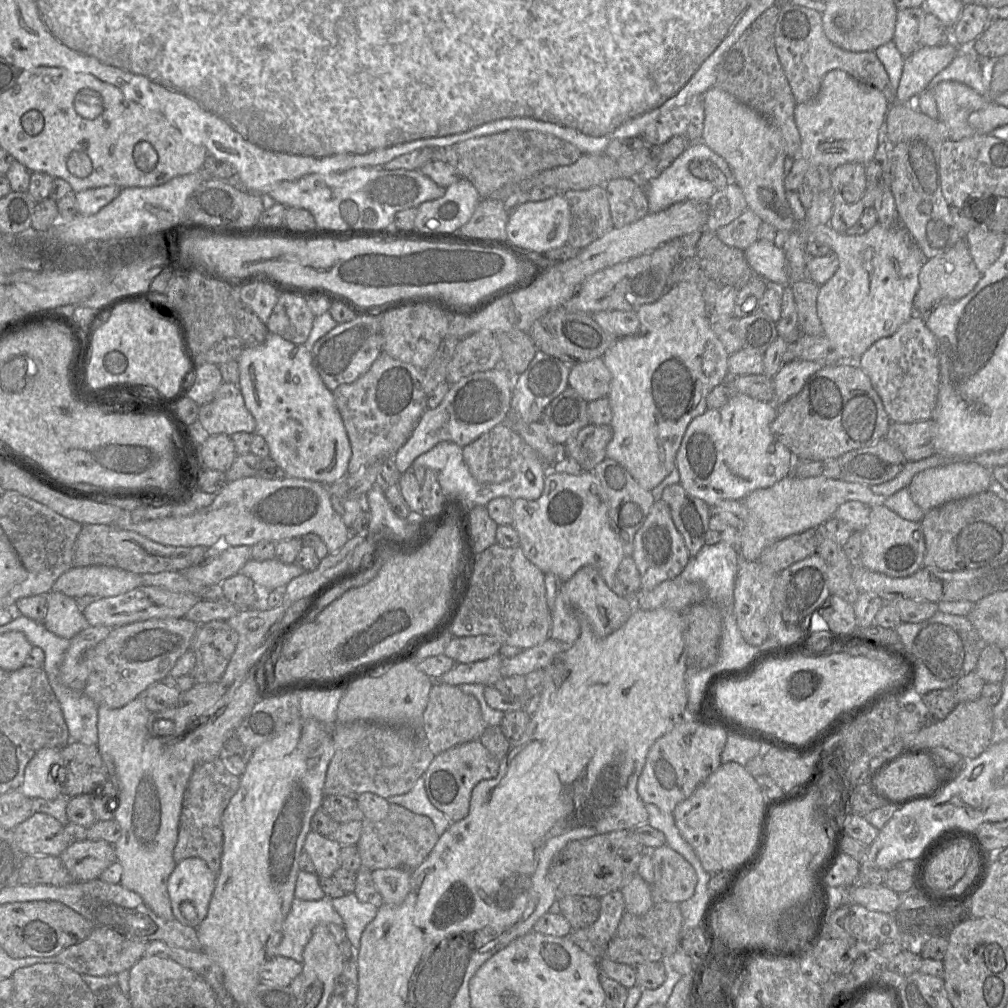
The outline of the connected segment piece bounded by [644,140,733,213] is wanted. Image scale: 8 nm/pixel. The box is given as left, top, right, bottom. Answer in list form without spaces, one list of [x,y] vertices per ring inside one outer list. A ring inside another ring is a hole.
[[[702,140],[690,143],[683,153],[680,154],[656,179],[653,179],[648,184],[644,184],[648,198],[649,213],[657,213],[667,209],[675,203],[688,200],[703,204],[708,203],[717,189],[708,179],[699,179],[689,171],[689,164],[693,160],[709,160],[713,162],[728,179],[733,180],[732,170],[723,157],[710,149]]]

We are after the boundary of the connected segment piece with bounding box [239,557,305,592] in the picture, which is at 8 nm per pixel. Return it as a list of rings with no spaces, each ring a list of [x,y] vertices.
[[[276,557],[269,560],[248,560],[239,573],[249,577],[261,592],[284,588],[293,578],[305,570],[296,563],[284,563]]]

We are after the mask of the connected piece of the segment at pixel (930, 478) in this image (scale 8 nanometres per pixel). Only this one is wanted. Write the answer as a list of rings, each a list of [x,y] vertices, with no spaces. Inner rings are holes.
[[[959,460],[948,465],[928,468],[918,473],[911,480],[907,489],[913,502],[924,512],[928,512],[947,502],[988,491],[992,480],[991,470],[970,460]]]

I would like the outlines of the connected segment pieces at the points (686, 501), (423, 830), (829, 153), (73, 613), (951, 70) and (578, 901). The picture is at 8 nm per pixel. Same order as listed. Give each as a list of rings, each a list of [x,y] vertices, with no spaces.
[[[680,483],[664,488],[661,498],[669,507],[673,523],[682,535],[691,557],[705,545],[711,508],[689,494]]]
[[[390,804],[387,816],[381,821],[362,821],[362,832],[357,843],[362,867],[370,871],[390,868],[417,868],[429,855],[440,836],[430,818],[407,808]]]
[[[843,70],[829,71],[822,80],[819,93],[808,102],[796,104],[794,116],[800,133],[801,148],[790,172],[785,176],[786,191],[798,190],[811,165],[824,165],[831,170],[850,162],[859,162],[867,166],[879,146],[879,130],[882,123],[886,121],[888,111],[889,103],[879,89],[857,81]]]
[[[52,590],[47,594],[47,613],[42,624],[55,635],[69,640],[88,627],[76,599]]]
[[[972,43],[958,45],[957,54],[952,60],[952,62],[934,76],[934,78],[929,83],[928,88],[933,89],[937,84],[943,81],[956,81],[970,86],[981,95],[988,94],[989,82],[986,82],[983,79],[982,59],[991,59],[991,58],[982,58],[978,54],[978,52],[974,49]]]
[[[566,895],[558,900],[560,913],[572,929],[583,929],[592,925],[599,917],[600,898]]]

